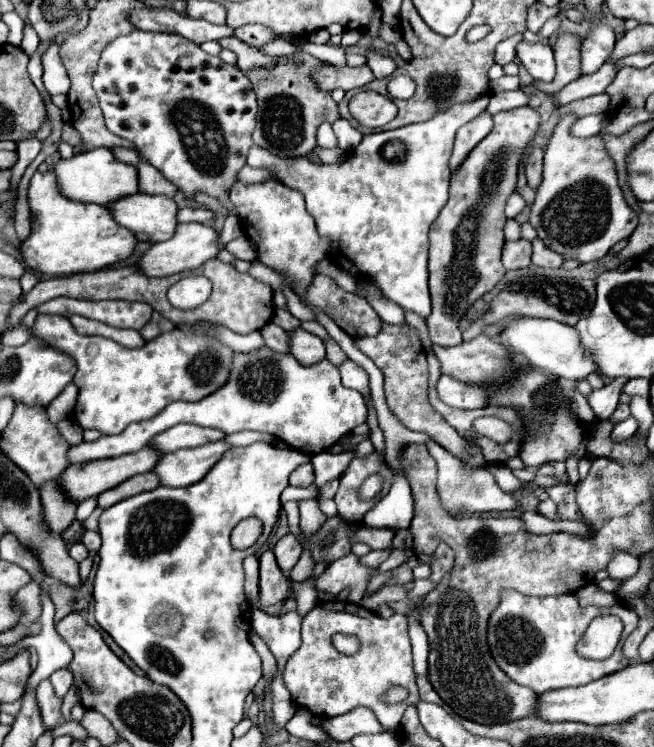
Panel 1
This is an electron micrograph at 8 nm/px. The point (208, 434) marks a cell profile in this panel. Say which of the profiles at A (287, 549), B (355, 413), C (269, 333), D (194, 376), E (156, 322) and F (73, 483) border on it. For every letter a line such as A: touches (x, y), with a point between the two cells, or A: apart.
A: apart
B: touches (189, 423)
C: apart
D: apart
E: apart
F: touches (156, 448)

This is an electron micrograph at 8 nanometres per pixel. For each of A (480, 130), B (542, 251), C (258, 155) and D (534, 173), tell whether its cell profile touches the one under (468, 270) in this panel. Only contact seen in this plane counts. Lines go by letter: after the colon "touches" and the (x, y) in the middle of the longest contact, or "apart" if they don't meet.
A: touches (474, 147)
B: apart
C: touches (428, 246)
D: touches (527, 151)

